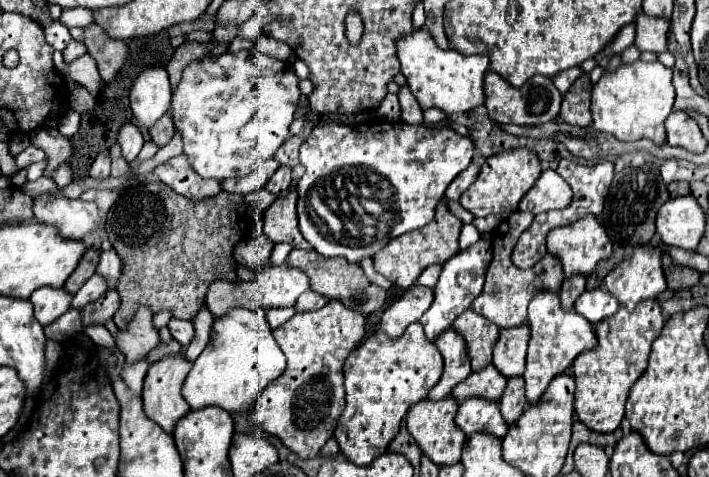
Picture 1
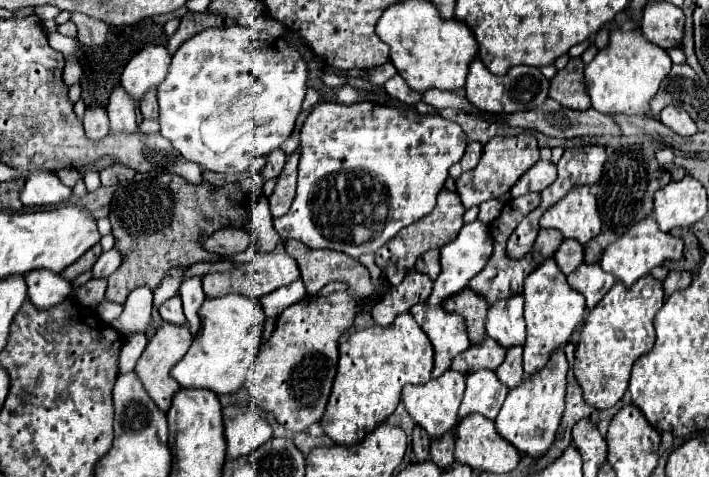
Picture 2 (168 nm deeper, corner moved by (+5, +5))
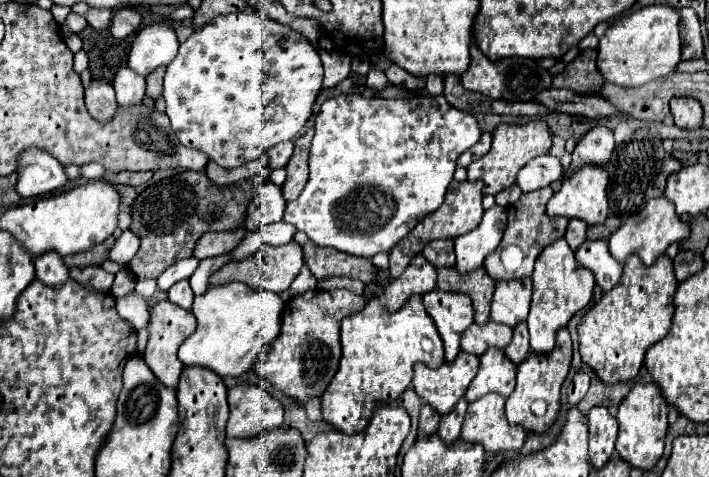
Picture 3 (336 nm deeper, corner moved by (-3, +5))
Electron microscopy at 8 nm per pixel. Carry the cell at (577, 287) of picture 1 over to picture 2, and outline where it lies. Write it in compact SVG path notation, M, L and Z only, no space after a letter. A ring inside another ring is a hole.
M564 240L558 248L558 252L554 254L560 270L564 274L574 272L582 262L584 262L584 252L582 252L582 244L578 244L576 240Z

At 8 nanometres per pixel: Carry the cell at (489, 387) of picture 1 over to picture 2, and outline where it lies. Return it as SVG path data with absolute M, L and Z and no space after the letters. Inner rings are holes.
M486 336L482 344L474 344L466 352L462 352L462 356L456 356L452 360L452 368L460 372L474 372L480 368L496 370L502 364L504 356L506 350L496 340L490 340L490 336Z

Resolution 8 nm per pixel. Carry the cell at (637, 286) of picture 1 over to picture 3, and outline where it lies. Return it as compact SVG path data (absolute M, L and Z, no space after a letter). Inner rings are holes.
M662 196L656 200L650 200L648 206L638 214L628 218L622 228L618 228L618 232L614 232L614 236L610 236L608 246L610 246L610 254L624 264L628 256L636 254L644 266L652 266L664 252L668 246L682 242L690 236L690 226L684 224L678 216L674 216L674 206Z

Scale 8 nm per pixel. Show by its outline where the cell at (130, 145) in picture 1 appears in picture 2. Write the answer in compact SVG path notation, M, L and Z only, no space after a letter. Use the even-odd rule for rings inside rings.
M116 86L106 106L106 112L110 118L110 130L112 132L134 132L138 128L134 110L136 110L136 100L130 98L130 94L122 86Z

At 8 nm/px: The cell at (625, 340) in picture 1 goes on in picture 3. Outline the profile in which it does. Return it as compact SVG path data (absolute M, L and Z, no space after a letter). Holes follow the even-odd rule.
M630 256L620 282L586 312L578 326L578 350L582 362L588 364L604 384L626 384L638 376L646 350L670 330L676 288L678 282L668 256L662 256L654 268L642 268L642 264Z

